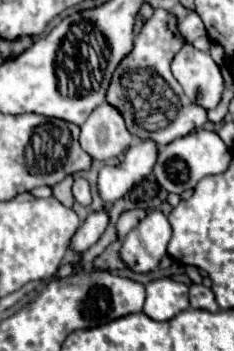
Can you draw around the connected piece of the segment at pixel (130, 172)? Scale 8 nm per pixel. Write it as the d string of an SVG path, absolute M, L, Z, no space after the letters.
M138 140L134 146L130 146L120 164L100 170L98 190L102 200L110 204L130 192L136 182L144 180L152 172L156 158L158 144L154 144L154 140Z

